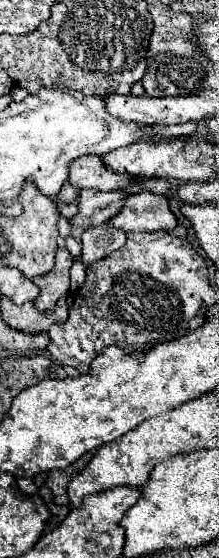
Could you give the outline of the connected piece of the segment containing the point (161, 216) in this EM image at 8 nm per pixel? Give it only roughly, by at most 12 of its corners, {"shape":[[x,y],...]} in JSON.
{"shape":[[128,196],[110,222],[124,232],[172,230],[168,196]]}

